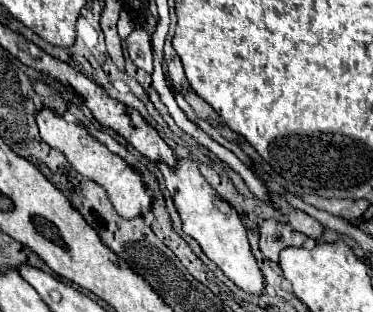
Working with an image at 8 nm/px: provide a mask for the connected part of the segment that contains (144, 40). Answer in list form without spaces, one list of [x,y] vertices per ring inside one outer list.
[[[136,26],[130,36],[126,38],[126,48],[128,48],[128,54],[132,58],[132,62],[146,70],[148,74],[152,72],[152,50],[150,50],[150,36],[148,32],[142,28],[142,26]]]

